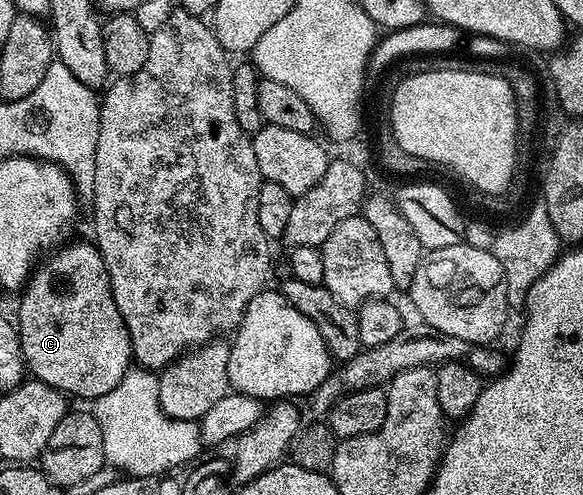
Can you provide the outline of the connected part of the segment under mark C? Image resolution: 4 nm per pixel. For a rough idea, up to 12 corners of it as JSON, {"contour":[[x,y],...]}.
{"contour":[[92,241],[19,296],[31,378],[95,401],[134,363]]}

